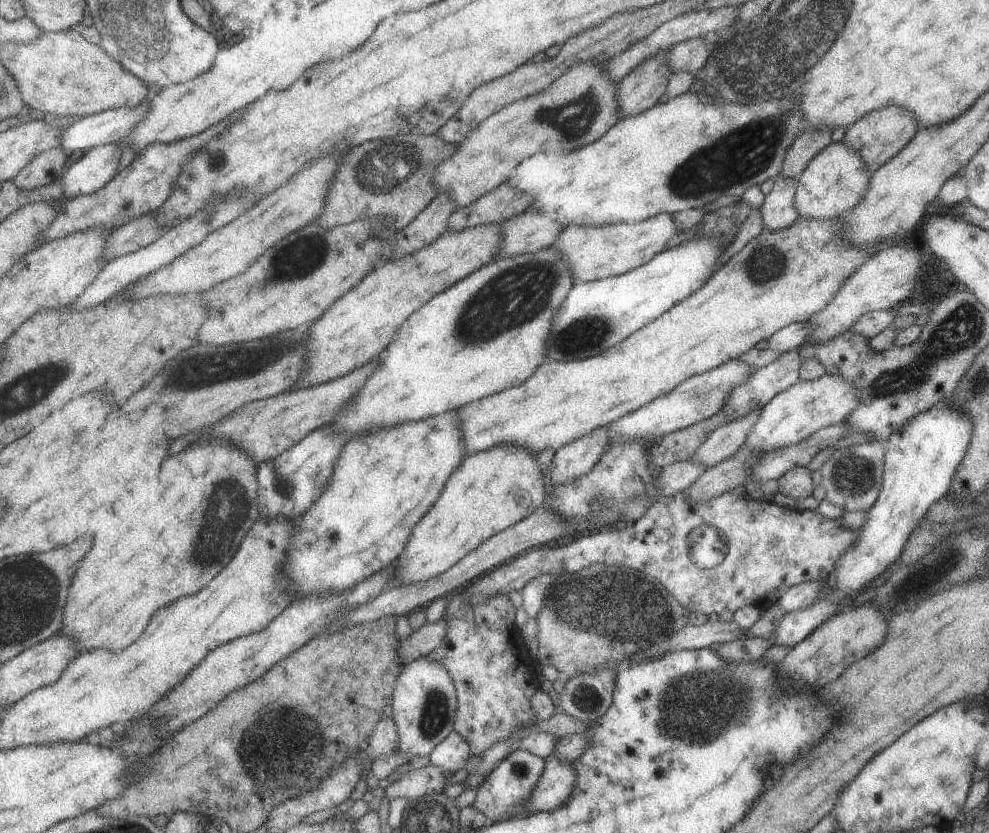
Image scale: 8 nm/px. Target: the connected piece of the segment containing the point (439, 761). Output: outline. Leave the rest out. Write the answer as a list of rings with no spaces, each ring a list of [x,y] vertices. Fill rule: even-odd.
[[[451,731],[428,754],[430,763],[451,775],[459,768],[465,767],[470,757],[470,748],[467,741],[455,731]]]

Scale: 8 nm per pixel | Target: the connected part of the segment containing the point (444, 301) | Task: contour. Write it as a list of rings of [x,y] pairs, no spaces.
[[[555,247],[491,260],[438,292],[402,322],[392,341],[379,354],[378,366],[329,425],[349,440],[364,430],[455,411],[467,403],[525,382],[541,363],[547,361],[546,343],[554,316],[575,283],[570,264]]]

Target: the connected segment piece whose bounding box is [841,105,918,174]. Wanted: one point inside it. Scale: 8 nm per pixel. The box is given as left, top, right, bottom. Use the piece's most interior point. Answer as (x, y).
(878, 135)

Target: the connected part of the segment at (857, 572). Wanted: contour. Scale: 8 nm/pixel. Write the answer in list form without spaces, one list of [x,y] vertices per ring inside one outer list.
[[[943,399],[927,410],[914,414],[902,429],[889,435],[884,442],[882,483],[875,502],[866,510],[865,524],[857,529],[857,540],[837,559],[830,576],[824,580],[828,584],[824,597],[817,599],[803,610],[789,611],[784,614],[780,624],[775,627],[773,637],[768,638],[774,645],[795,646],[824,620],[834,615],[835,607],[842,598],[846,596],[855,598],[855,592],[863,590],[862,588],[871,578],[877,577],[898,558],[909,533],[919,526],[929,506],[949,492],[953,475],[967,450],[971,434],[970,418],[955,405],[950,405],[947,399]]]

